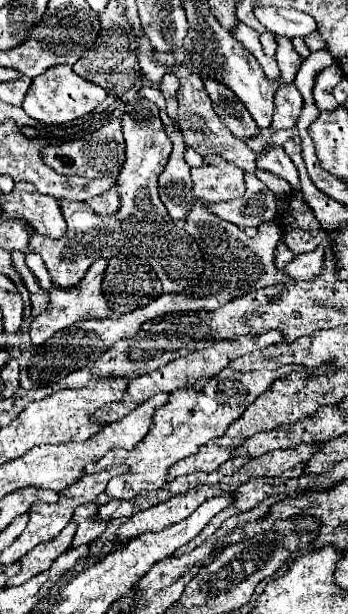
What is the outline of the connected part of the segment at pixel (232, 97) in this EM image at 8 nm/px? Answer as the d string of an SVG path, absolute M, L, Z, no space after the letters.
M205 79L205 89L213 101L215 113L225 121L229 131L241 141L249 141L259 135L259 127L249 115L247 107L237 99L237 95L215 79Z

